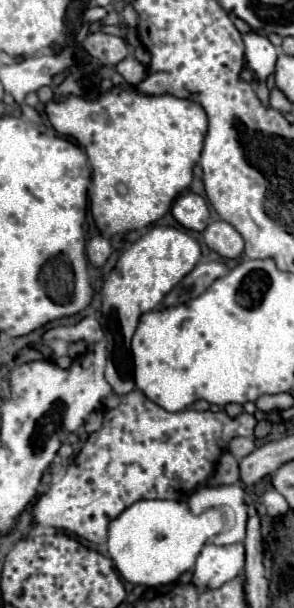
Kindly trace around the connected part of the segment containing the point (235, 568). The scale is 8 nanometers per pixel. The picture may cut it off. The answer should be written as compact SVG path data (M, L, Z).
M206 543L192 569L192 585L218 589L232 581L244 569L244 545Z

